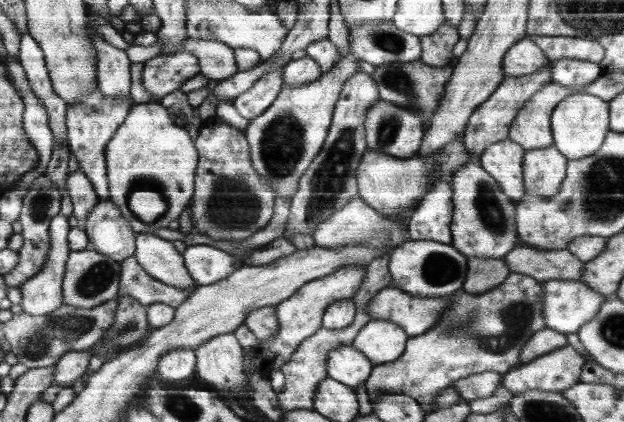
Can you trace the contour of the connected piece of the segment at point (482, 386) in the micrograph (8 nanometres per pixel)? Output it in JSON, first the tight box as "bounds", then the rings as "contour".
{"bounds":[452,371,502,401],"contour":[[[484,371],[452,383],[452,388],[464,401],[473,401],[480,397],[491,397],[495,389],[501,386],[502,374],[496,371]]]}

